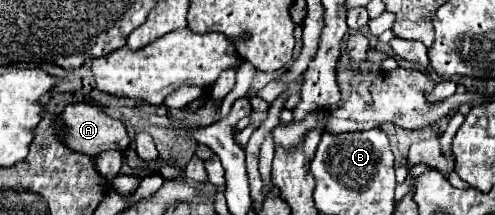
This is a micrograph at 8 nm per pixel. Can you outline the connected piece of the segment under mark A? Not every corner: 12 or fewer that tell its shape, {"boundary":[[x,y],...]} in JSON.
{"boundary":[[89,103],[67,105],[65,143],[97,157],[131,143],[123,121]]}

